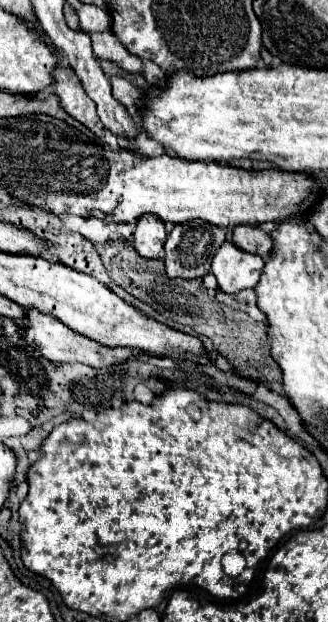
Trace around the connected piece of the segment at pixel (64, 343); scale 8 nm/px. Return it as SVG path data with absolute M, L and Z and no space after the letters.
M29 311L27 321L29 321L29 327L23 333L25 343L33 345L45 359L55 361L55 363L83 363L83 365L89 365L89 367L95 367L95 369L103 369L103 367L125 363L125 361L135 359L139 355L147 355L147 353L143 353L139 349L105 347L105 345L101 345L101 343L97 343L97 341L93 341L89 337L83 337L77 331L65 327L65 323L53 319L53 315L41 315L39 311Z

